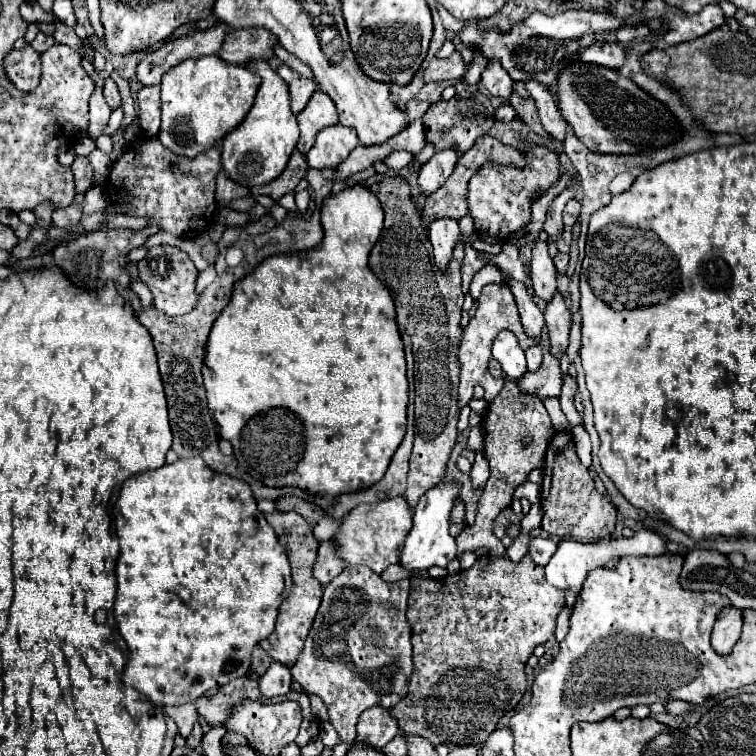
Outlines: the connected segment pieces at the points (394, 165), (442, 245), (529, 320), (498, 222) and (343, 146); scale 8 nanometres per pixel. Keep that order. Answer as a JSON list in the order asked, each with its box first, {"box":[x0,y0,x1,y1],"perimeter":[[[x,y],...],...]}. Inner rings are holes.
[{"box":[384,151,414,171],"perimeter":[[[394,151],[394,153],[390,153],[390,155],[384,159],[384,163],[386,163],[390,169],[398,171],[398,169],[408,167],[410,163],[414,163],[414,155],[408,153],[408,151]]]},{"box":[428,217,462,269],"perimeter":[[[440,217],[440,219],[434,219],[430,221],[428,225],[428,237],[430,237],[430,243],[434,247],[434,259],[436,259],[436,265],[440,269],[446,269],[450,257],[452,257],[452,249],[458,241],[462,241],[462,235],[460,235],[460,229],[458,229],[458,223],[454,219],[446,219],[446,217]]]},{"box":[508,279,544,337],"perimeter":[[[510,279],[508,281],[508,287],[510,287],[510,291],[512,291],[514,299],[516,299],[516,305],[518,305],[518,311],[520,311],[520,317],[522,317],[524,331],[530,337],[540,337],[540,331],[544,327],[544,313],[534,303],[534,299],[528,295],[528,289],[526,289],[526,285],[522,281]]]},{"box":[468,141,562,242],"perimeter":[[[522,141],[524,149],[522,159],[526,165],[520,169],[516,165],[498,165],[490,163],[478,169],[478,173],[472,175],[468,183],[468,215],[474,219],[476,233],[494,237],[498,241],[505,242],[514,233],[524,229],[532,221],[532,203],[538,195],[544,195],[562,175],[560,171],[560,157],[554,149],[542,147],[532,141]]]},{"box":[306,125,360,169],"perimeter":[[[334,125],[334,127],[322,129],[316,135],[314,147],[306,153],[308,167],[312,169],[336,167],[352,153],[352,149],[358,147],[358,143],[360,143],[358,135],[350,127]]]}]

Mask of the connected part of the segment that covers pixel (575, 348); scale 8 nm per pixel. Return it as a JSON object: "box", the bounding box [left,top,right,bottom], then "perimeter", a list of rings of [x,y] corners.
{"box":[566,320,581,364],"perimeter":[[[572,320],[570,328],[569,346],[566,350],[571,364],[579,355],[581,347],[581,325],[579,322]]]}

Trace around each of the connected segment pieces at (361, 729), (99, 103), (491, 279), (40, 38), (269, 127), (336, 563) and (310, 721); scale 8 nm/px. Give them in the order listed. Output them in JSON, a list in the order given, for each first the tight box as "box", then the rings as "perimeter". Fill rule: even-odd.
[{"box":[356,707,398,749],"perimeter":[[[370,707],[360,715],[356,731],[358,741],[382,749],[382,745],[386,745],[398,733],[398,721],[390,717],[388,709]]]},{"box":[88,77,110,139],"perimeter":[[[94,77],[96,81],[96,93],[90,97],[90,125],[88,125],[88,137],[96,139],[100,135],[104,135],[104,127],[110,119],[110,107],[102,97],[102,79]]]},{"box":[470,263,506,299],"perimeter":[[[488,263],[486,267],[482,267],[482,269],[474,275],[474,279],[472,279],[472,283],[470,283],[470,293],[472,293],[474,299],[478,299],[482,287],[484,287],[486,283],[504,283],[504,281],[506,281],[504,273],[502,273],[494,263]]]},{"box":[32,33,54,53],"perimeter":[[[38,33],[36,39],[32,41],[32,47],[38,51],[38,53],[44,53],[46,49],[50,49],[54,45],[54,37],[52,35],[46,35],[46,33]]]},{"box":[222,61,300,189],"perimeter":[[[250,61],[246,67],[262,77],[262,85],[244,121],[234,127],[222,141],[222,169],[238,185],[252,189],[256,185],[266,185],[274,181],[286,169],[288,159],[298,143],[300,131],[296,115],[290,111],[288,85],[278,77],[268,61]]]},{"box":[314,541,346,585],"perimeter":[[[324,541],[318,549],[318,561],[314,565],[314,577],[322,585],[326,585],[338,573],[342,573],[344,567],[346,567],[346,563],[342,563],[342,557],[338,557],[338,549],[334,549],[334,541]]]},{"box":[296,695,318,747],"perimeter":[[[302,695],[300,699],[298,699],[298,703],[300,703],[300,707],[302,707],[302,727],[300,727],[300,733],[298,733],[298,737],[296,737],[296,745],[298,747],[304,747],[304,745],[308,745],[312,739],[316,739],[318,737],[318,721],[316,721],[316,717],[310,713],[310,701],[306,701],[306,695]]]}]

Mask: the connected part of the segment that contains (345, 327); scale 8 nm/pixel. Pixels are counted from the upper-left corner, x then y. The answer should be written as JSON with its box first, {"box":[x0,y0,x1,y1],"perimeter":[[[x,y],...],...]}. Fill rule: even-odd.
{"box":[202,185,408,497],"perimeter":[[[352,185],[352,187],[346,187],[342,189],[340,193],[336,195],[330,195],[324,203],[322,203],[322,227],[324,227],[324,239],[322,239],[322,245],[314,247],[314,249],[308,249],[308,251],[302,251],[300,255],[296,253],[280,253],[280,255],[274,255],[274,257],[266,257],[266,261],[258,263],[254,267],[254,273],[248,273],[242,281],[238,281],[238,285],[234,285],[232,289],[232,297],[230,297],[230,303],[226,305],[226,309],[218,315],[218,319],[214,321],[212,325],[212,331],[210,331],[210,337],[208,337],[208,343],[206,343],[206,361],[204,361],[204,369],[202,369],[202,375],[204,375],[204,387],[208,391],[208,407],[210,411],[214,413],[214,419],[218,423],[218,429],[220,429],[220,437],[228,439],[234,447],[234,455],[238,455],[238,461],[242,463],[240,467],[254,479],[258,479],[260,483],[264,483],[266,487],[300,487],[312,495],[318,495],[318,497],[336,497],[336,495],[342,495],[342,493],[350,493],[350,491],[360,491],[360,489],[366,489],[374,483],[378,483],[382,479],[382,475],[386,473],[388,469],[388,463],[392,459],[392,455],[396,453],[398,445],[402,443],[402,437],[406,435],[406,407],[408,407],[408,381],[406,381],[406,361],[404,361],[404,345],[402,345],[401,335],[398,329],[398,323],[396,320],[396,310],[392,297],[390,297],[390,291],[376,279],[376,275],[370,271],[368,267],[368,255],[370,255],[370,249],[374,247],[376,239],[380,237],[380,231],[384,227],[384,209],[378,201],[378,197],[374,197],[374,193],[368,189],[368,187],[362,187],[362,185]]]}

